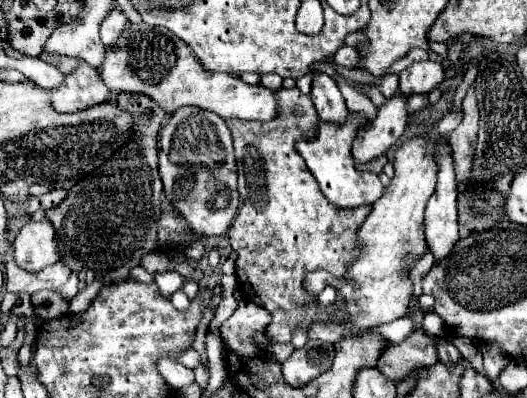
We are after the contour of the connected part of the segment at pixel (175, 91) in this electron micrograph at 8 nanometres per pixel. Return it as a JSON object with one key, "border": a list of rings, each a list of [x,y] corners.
{"border":[[[145,22],[129,24],[119,40],[105,50],[105,60],[99,66],[103,82],[113,92],[135,92],[149,96],[159,104],[167,116],[173,116],[181,106],[197,106],[211,110],[221,118],[243,118],[267,122],[277,114],[273,92],[261,84],[245,84],[239,76],[225,72],[209,72],[197,60],[193,50],[177,40],[173,32]]]}

